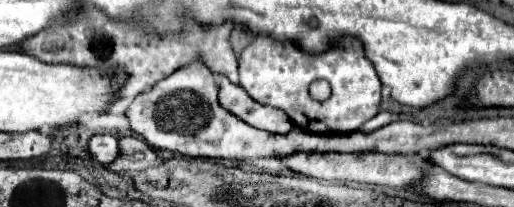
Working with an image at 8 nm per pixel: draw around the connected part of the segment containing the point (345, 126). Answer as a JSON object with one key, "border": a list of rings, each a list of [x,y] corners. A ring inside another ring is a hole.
{"border":[[[253,38],[243,50],[239,60],[239,84],[259,104],[283,110],[297,128],[309,132],[353,132],[361,122],[367,122],[377,114],[381,102],[381,86],[373,66],[361,58],[361,46],[341,46],[341,50],[329,50],[321,58],[309,58],[293,46],[281,46],[267,38]],[[313,80],[327,80],[331,84],[331,98],[315,102],[309,96],[309,84]]]}

